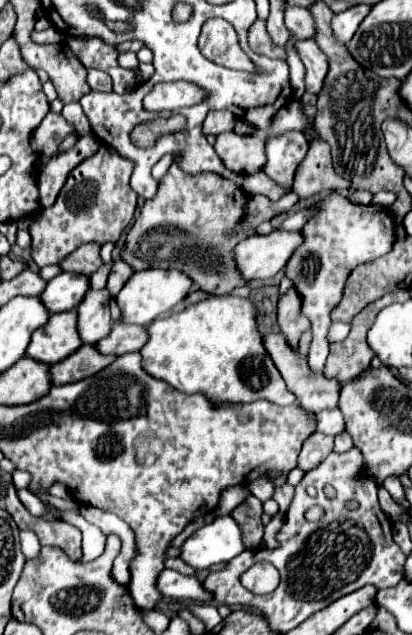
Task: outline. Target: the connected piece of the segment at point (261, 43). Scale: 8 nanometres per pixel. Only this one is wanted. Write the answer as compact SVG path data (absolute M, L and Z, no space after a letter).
M257 19L251 29L247 31L247 41L251 45L251 49L255 49L255 53L265 55L265 57L275 57L275 59L283 59L287 61L287 53L281 47L275 47L265 31L265 19Z

